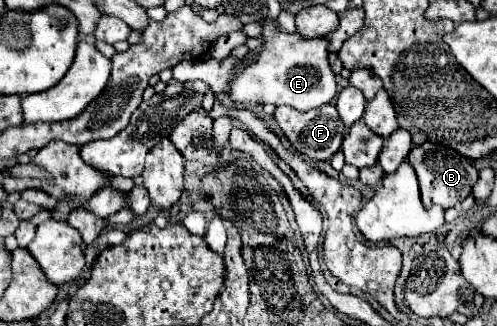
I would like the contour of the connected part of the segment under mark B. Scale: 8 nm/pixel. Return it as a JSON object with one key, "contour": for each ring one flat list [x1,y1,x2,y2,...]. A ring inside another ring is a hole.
{"contour":[[415,144,409,152,409,162,417,172,421,200,423,200,425,208,431,208,433,204,451,208,459,202,463,202,471,194,471,188,479,176,477,168,473,168,473,164,465,156,461,156,449,148,443,148,443,152,439,152,439,150,435,150,435,144]]}

